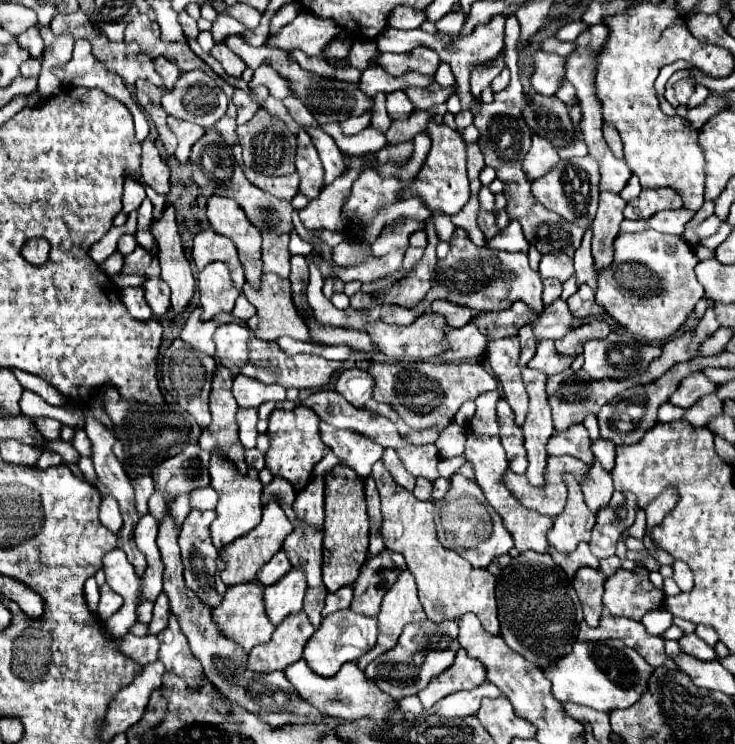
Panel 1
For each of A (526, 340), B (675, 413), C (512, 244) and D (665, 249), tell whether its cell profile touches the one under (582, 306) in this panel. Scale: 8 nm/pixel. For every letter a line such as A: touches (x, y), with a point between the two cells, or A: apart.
A: apart
B: apart
C: apart
D: touches (597, 302)

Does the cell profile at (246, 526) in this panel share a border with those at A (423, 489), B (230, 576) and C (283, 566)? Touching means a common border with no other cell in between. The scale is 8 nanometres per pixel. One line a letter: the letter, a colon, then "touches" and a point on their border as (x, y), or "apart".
A: apart
B: touches (248, 532)
C: apart

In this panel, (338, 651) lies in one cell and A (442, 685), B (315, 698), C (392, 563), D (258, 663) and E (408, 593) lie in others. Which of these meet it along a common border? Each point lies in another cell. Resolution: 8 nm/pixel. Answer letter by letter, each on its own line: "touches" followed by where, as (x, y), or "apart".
A: apart
B: touches (322, 676)
C: touches (361, 614)
D: touches (307, 642)
E: touches (375, 641)

